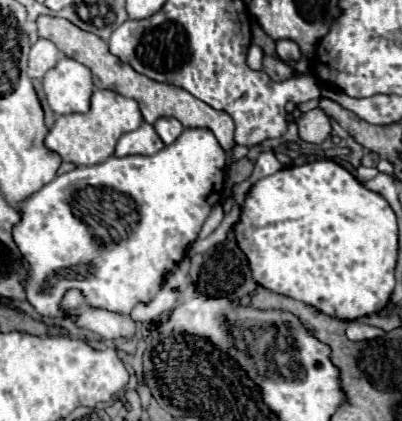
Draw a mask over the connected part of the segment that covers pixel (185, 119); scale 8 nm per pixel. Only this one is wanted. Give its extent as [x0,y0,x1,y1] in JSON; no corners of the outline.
[38,17,236,153]

